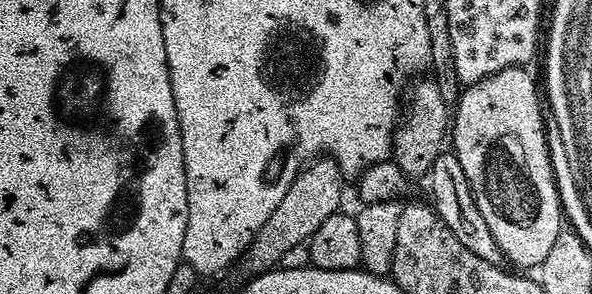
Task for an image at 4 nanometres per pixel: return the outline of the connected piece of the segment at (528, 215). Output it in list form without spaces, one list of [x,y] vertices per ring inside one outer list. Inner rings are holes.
[[[525,66],[500,69],[500,73],[490,75],[479,83],[469,84],[463,90],[466,92],[459,97],[458,108],[454,107],[452,111],[452,154],[460,161],[464,177],[468,177],[476,209],[480,209],[480,217],[488,221],[488,229],[492,229],[492,237],[496,237],[496,245],[502,250],[503,256],[507,260],[511,259],[515,268],[538,269],[562,232],[564,212],[558,197],[558,187],[554,184],[554,170],[546,144],[540,87],[534,84],[533,77],[526,70]]]

